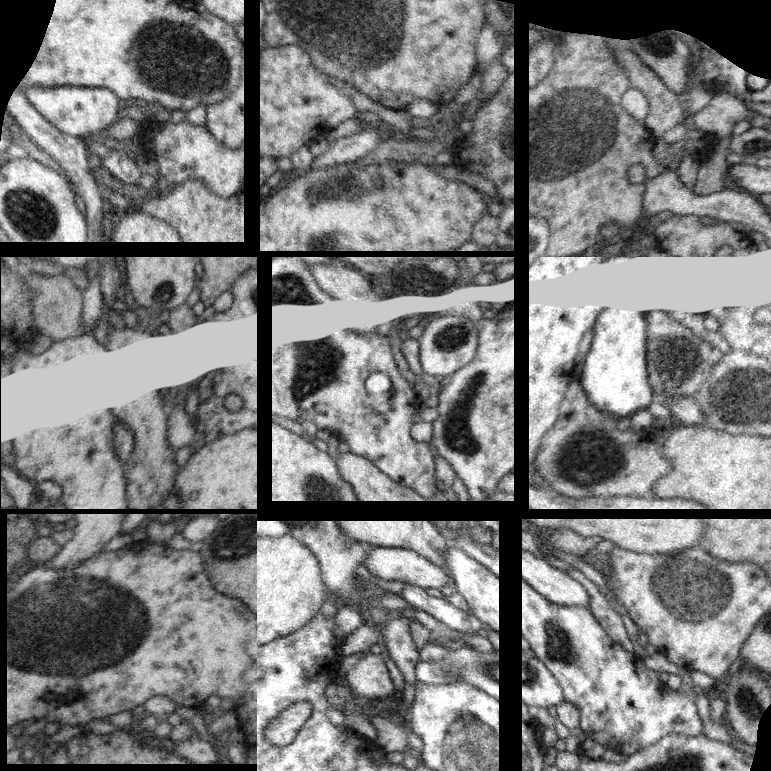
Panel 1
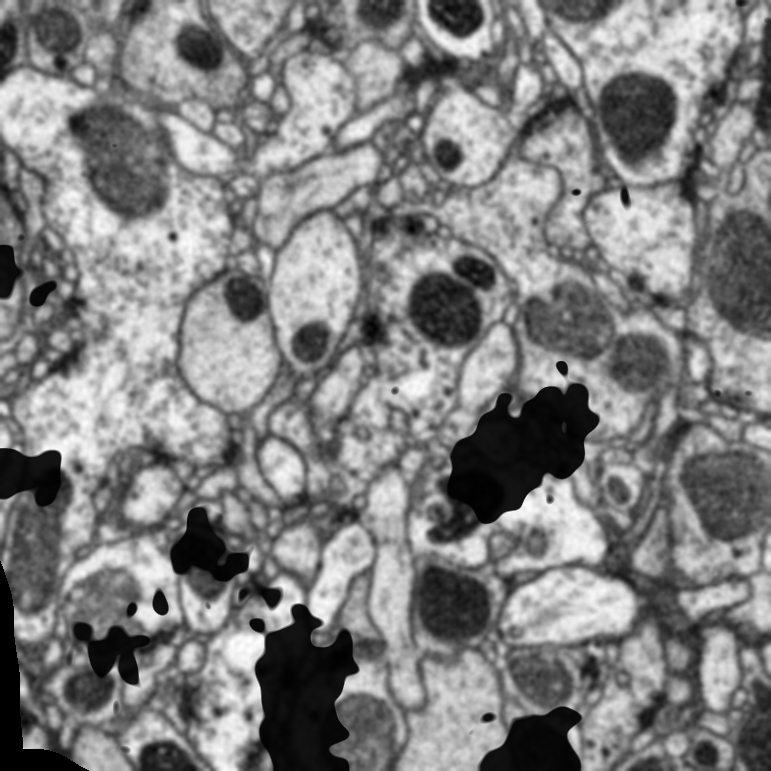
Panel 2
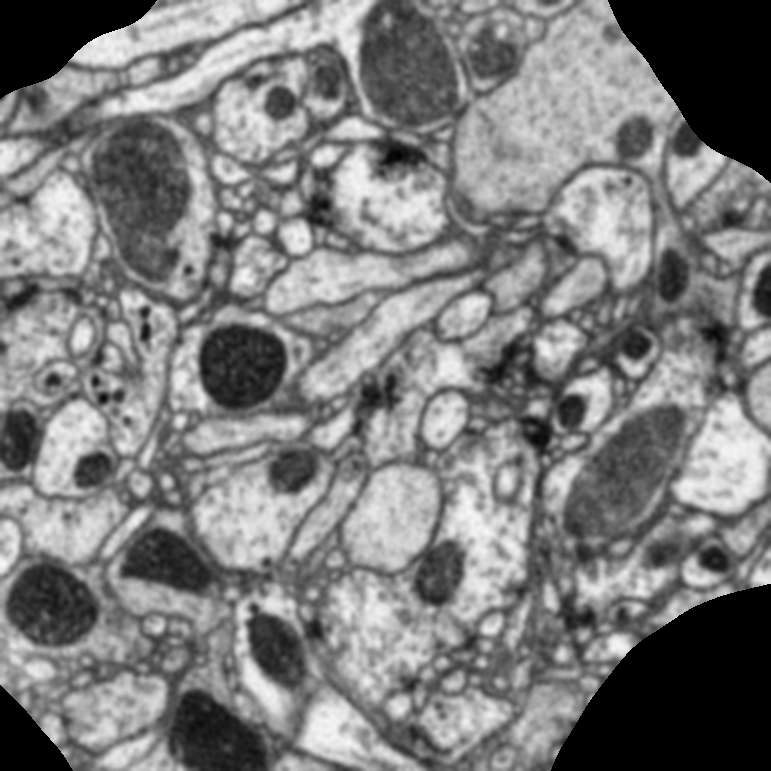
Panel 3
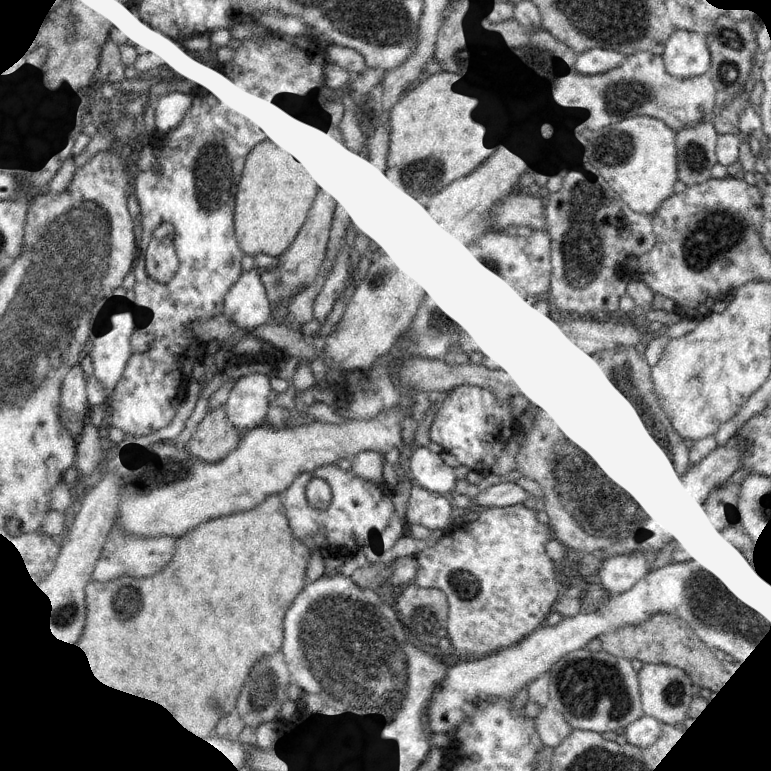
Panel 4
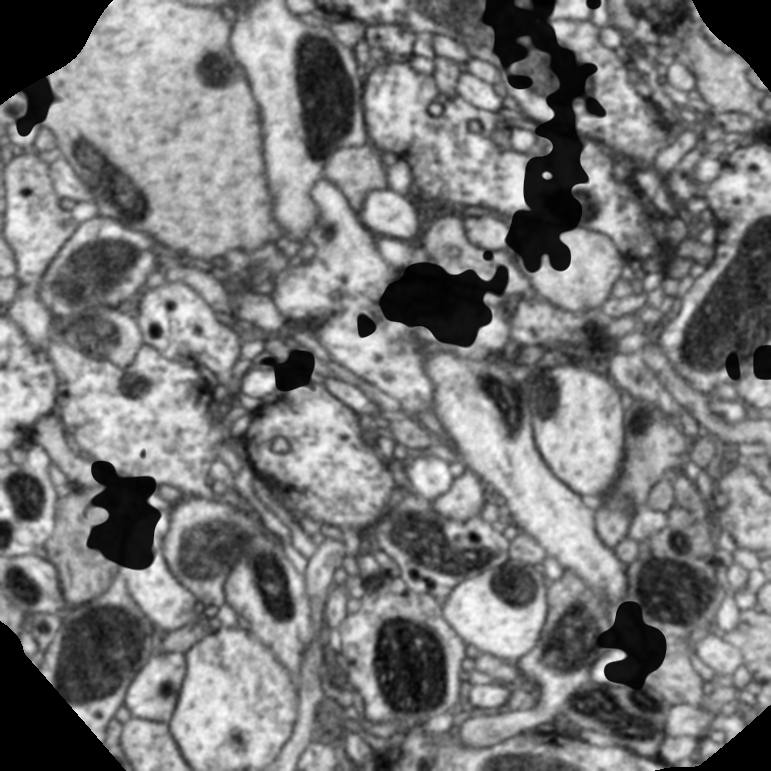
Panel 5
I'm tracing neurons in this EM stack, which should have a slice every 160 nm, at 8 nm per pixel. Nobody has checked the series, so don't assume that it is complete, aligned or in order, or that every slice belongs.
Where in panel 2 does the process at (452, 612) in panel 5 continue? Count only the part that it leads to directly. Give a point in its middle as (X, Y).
(467, 142)

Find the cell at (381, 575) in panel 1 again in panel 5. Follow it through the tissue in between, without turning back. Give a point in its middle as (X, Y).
(487, 233)

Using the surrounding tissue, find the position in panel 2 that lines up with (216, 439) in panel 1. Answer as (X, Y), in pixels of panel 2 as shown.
(344, 250)

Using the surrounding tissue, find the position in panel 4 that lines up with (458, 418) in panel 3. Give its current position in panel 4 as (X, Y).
(226, 314)

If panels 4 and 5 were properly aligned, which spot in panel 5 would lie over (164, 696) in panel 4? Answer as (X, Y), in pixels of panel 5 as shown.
(95, 97)

